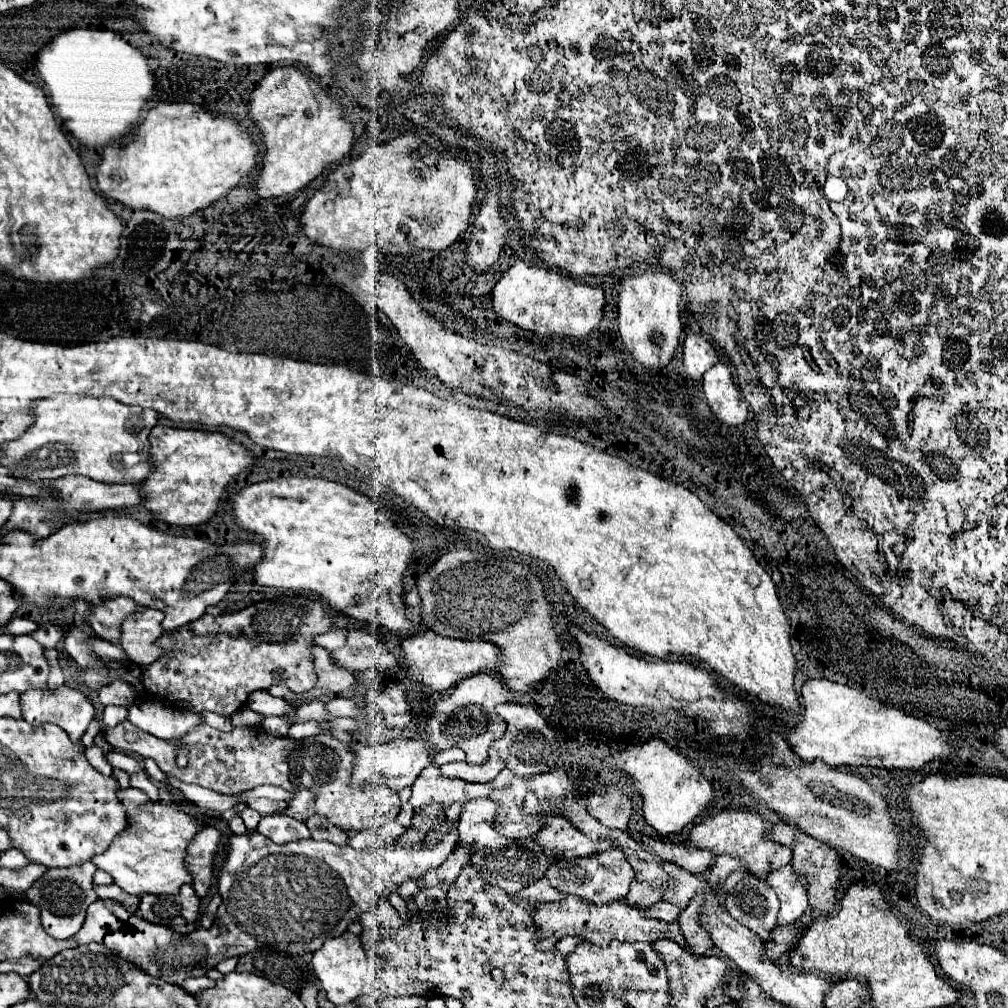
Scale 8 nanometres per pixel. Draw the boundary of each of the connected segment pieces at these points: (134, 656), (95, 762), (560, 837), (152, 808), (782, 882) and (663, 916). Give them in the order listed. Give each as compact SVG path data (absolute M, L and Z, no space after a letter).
M142 608L136 612L136 618L128 618L128 622L124 622L124 640L120 642L120 648L132 662L148 666L168 652L158 646L158 640L164 636L162 618L164 612L156 608Z
M98 746L86 748L86 758L88 758L88 762L90 762L96 770L100 770L102 774L112 774L112 766L104 760L104 754L102 754L102 750L100 750Z
M548 816L546 824L542 826L540 834L534 838L546 854L562 854L566 858L576 858L584 854L594 854L608 850L610 844L614 844L610 838L602 836L600 840L588 838L584 832L574 828L574 824L562 816Z
M134 788L120 792L120 802L124 802L128 810L128 828L116 836L104 854L92 858L92 862L100 870L112 874L114 882L128 894L176 894L182 884L192 884L192 876L184 866L184 858L188 844L204 826L196 816L176 810L172 804L152 800L136 804L136 796L146 794Z
M786 864L780 870L770 872L766 880L780 898L778 926L798 922L798 918L804 914L804 910L808 906L808 882L806 882L806 876L798 874L792 868L792 864Z
M660 900L660 902L656 902L656 904L652 904L648 908L648 914L652 914L652 918L660 918L662 922L678 920L680 912L682 912L682 908L672 904L672 902L668 902L668 900Z

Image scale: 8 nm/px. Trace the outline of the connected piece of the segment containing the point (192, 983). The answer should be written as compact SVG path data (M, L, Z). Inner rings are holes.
M206 976L187 978L182 984L182 988L190 994L199 993L205 989L214 987L216 982Z

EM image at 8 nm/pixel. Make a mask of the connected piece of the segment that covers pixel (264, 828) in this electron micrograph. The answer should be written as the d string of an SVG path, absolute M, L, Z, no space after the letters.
M278 814L264 816L256 830L266 838L270 838L274 844L288 844L302 838L310 838L304 822L298 822L290 816L278 816Z

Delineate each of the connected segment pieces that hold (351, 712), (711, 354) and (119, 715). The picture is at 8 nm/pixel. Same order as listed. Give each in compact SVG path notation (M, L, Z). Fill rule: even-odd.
M332 698L328 702L328 710L334 714L334 716L350 716L350 718L356 718L362 714L362 706L356 704L354 700L346 700L346 698Z
M688 332L682 354L684 354L686 374L694 380L702 380L704 372L710 370L718 360L718 352L712 346L710 338L706 334L696 334L696 332Z
M106 706L106 708L104 708L104 714L102 714L102 722L104 722L104 726L116 726L116 724L120 724L122 720L126 720L126 716L128 716L128 710L126 710L126 708Z

